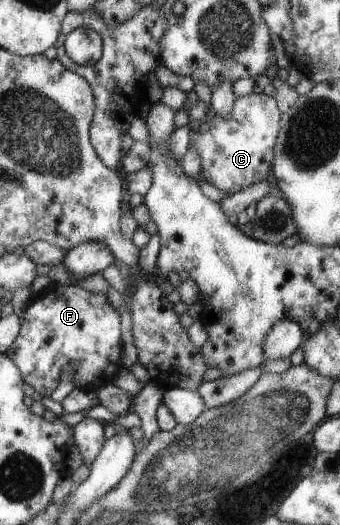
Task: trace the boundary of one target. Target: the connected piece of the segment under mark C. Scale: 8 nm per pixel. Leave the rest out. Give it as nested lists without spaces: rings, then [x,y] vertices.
[[[259,93],[234,97],[231,110],[226,115],[215,114],[202,122],[197,130],[188,132],[188,148],[194,149],[200,160],[200,170],[197,173],[199,178],[202,177],[211,186],[229,195],[269,179],[273,169],[272,150],[277,140],[279,121],[279,110],[273,97]]]

